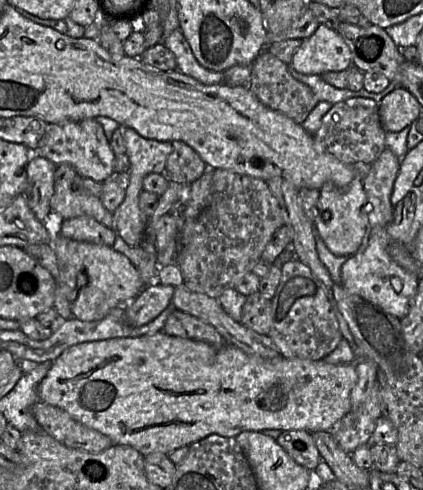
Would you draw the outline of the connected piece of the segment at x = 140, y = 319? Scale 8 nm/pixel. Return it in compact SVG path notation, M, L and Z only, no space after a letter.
M162 283L145 286L140 294L125 306L128 324L139 327L154 320L171 304L175 288Z

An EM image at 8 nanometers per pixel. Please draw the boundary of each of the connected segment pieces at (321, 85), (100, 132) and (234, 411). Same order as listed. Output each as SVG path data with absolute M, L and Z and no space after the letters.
M290 66L289 73L295 80L307 85L319 102L326 101L333 105L353 97L371 98L380 104L381 100L397 86L396 83L390 82L386 89L380 93L368 92L364 88L353 92L348 88L338 89L325 82L319 75L301 74Z
M95 118L49 125L37 147L37 152L31 152L31 155L35 153L46 157L56 166L70 164L80 177L90 178L102 184L116 175L115 154L103 127Z
M162 330L154 334L138 337L121 337L109 340L85 342L67 348L50 366L38 389L40 401L67 412L74 420L109 437L114 445L130 446L143 456L151 453L169 454L173 450L190 446L211 434L234 437L244 431L261 431L278 429L316 431L334 431L341 420L351 411L350 394L355 387L358 376L354 363L331 364L321 360L290 359L278 356L272 359L251 356L233 345L222 348L203 342L170 336Z

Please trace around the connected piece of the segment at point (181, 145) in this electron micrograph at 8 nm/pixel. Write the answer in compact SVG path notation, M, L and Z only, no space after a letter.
M181 141L172 142L172 152L167 158L165 172L169 181L188 187L205 170L206 164L193 148Z

